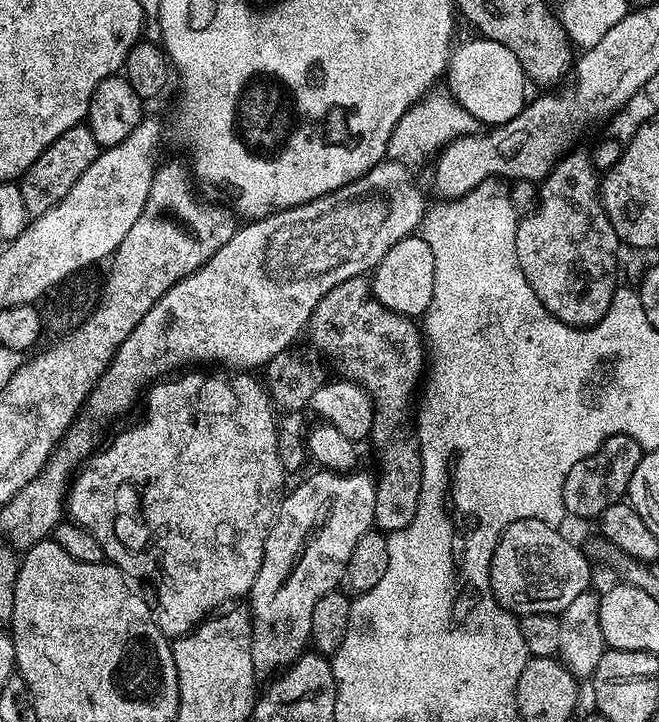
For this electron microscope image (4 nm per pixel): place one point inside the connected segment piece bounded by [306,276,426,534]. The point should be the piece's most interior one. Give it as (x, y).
(384, 351)

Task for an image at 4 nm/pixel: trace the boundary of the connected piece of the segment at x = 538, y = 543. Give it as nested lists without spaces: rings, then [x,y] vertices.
[[[515,520],[501,532],[500,541],[492,552],[488,581],[492,584],[491,593],[496,601],[509,612],[520,616],[544,612],[559,614],[570,606],[570,602],[574,602],[574,598],[578,598],[578,594],[589,591],[593,565],[585,549],[575,548],[560,531],[559,527],[547,524],[545,520]]]

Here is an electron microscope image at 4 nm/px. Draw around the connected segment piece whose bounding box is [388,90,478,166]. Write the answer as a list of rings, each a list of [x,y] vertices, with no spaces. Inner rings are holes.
[[[429,91],[419,104],[406,110],[398,126],[394,126],[388,139],[388,156],[391,159],[398,160],[401,164],[417,166],[427,156],[435,157],[451,140],[457,140],[459,136],[471,136],[477,131],[478,122],[469,112],[456,103],[447,91],[436,91]]]

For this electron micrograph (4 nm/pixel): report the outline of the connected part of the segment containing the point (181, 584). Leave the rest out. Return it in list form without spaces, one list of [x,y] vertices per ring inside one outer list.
[[[184,370],[171,378],[157,379],[147,389],[148,405],[144,408],[144,420],[130,425],[125,432],[118,433],[100,453],[97,451],[89,455],[83,467],[75,473],[66,497],[67,515],[97,540],[102,546],[105,557],[115,564],[125,577],[152,576],[153,582],[156,583],[156,604],[154,600],[156,624],[162,630],[162,634],[169,638],[184,636],[201,620],[239,601],[236,600],[239,596],[247,597],[251,593],[254,578],[258,578],[258,570],[262,566],[262,554],[268,530],[272,527],[274,513],[282,496],[280,487],[286,479],[282,462],[279,461],[278,416],[274,411],[272,399],[268,397],[268,389],[265,388],[263,379],[248,370],[204,371],[208,370]]]

